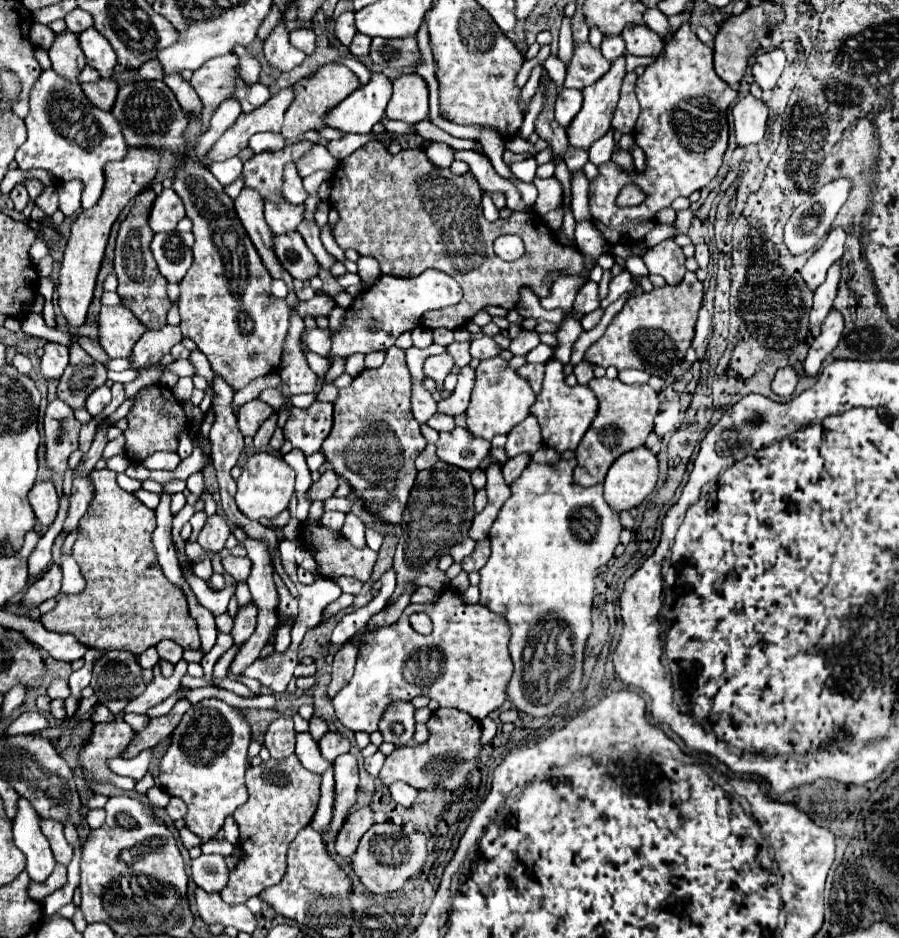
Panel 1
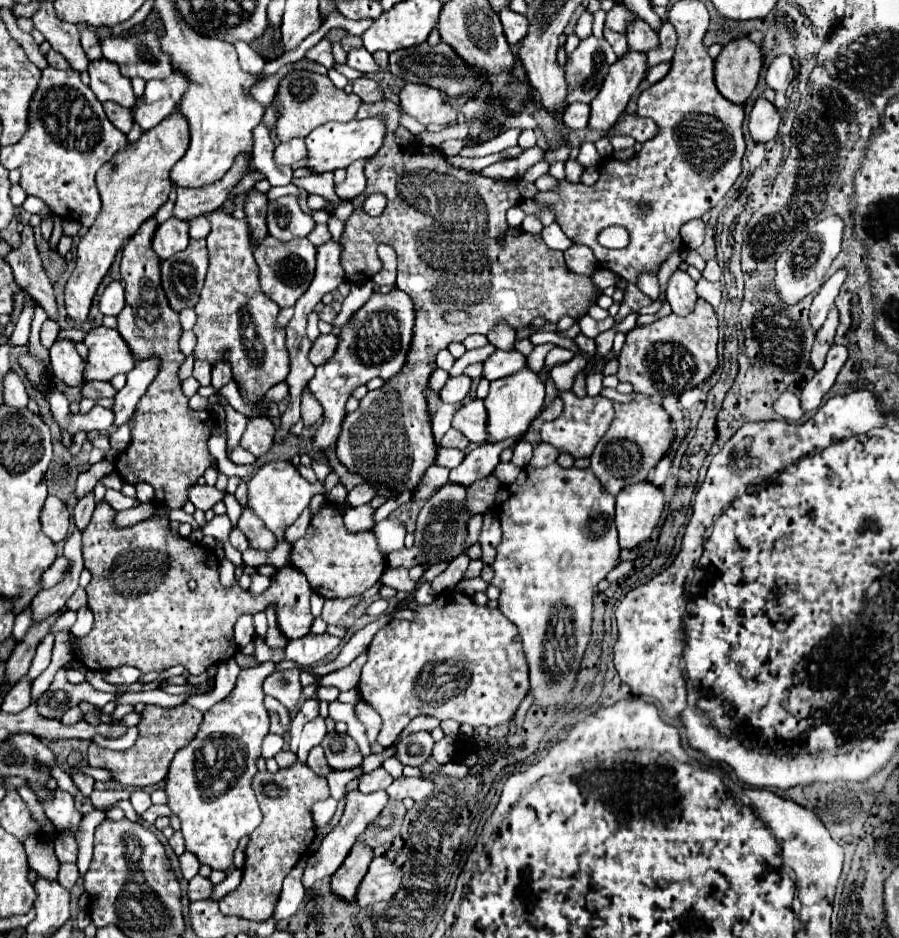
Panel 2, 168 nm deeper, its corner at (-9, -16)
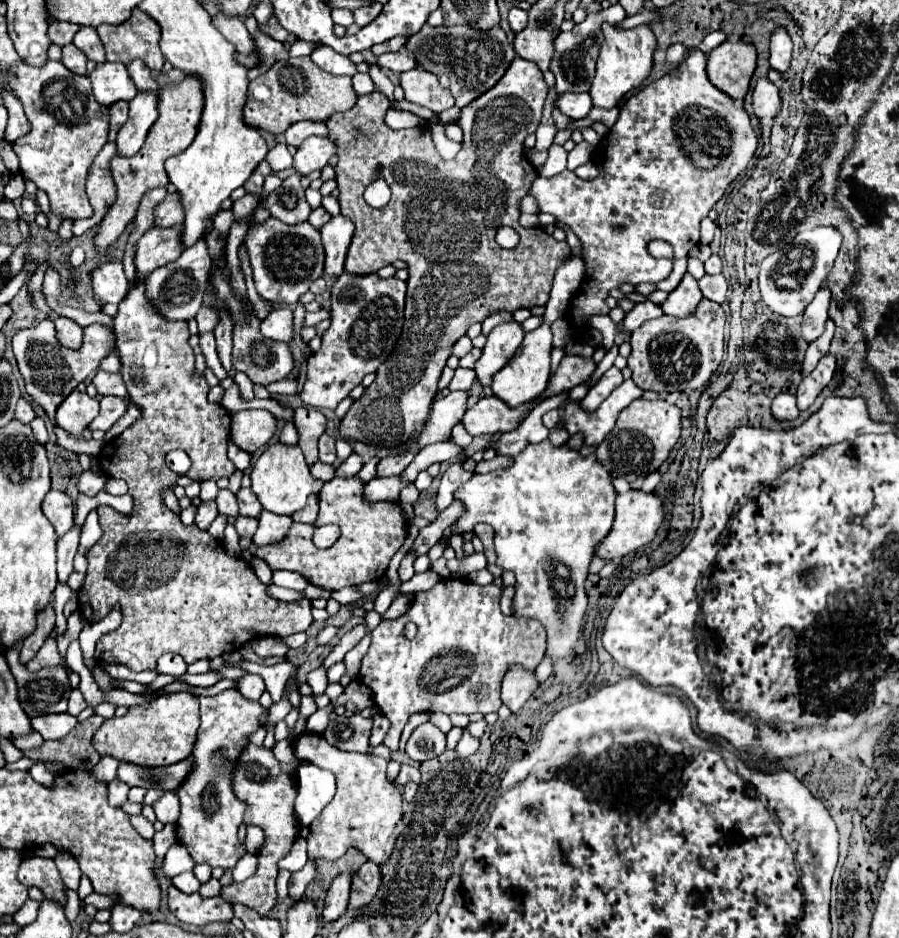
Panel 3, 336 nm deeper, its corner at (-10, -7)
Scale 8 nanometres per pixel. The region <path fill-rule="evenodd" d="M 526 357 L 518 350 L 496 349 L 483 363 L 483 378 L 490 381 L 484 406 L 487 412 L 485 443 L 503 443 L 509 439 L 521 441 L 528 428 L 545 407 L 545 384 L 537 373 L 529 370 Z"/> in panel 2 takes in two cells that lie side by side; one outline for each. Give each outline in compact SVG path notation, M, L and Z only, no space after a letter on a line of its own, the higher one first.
M496 349L483 363L483 378L488 381L505 378L521 372L527 366L526 357L518 350Z
M524 367L521 372L490 381L489 388L483 400L487 412L485 443L503 443L509 439L521 441L545 407L545 384L539 380L537 373Z

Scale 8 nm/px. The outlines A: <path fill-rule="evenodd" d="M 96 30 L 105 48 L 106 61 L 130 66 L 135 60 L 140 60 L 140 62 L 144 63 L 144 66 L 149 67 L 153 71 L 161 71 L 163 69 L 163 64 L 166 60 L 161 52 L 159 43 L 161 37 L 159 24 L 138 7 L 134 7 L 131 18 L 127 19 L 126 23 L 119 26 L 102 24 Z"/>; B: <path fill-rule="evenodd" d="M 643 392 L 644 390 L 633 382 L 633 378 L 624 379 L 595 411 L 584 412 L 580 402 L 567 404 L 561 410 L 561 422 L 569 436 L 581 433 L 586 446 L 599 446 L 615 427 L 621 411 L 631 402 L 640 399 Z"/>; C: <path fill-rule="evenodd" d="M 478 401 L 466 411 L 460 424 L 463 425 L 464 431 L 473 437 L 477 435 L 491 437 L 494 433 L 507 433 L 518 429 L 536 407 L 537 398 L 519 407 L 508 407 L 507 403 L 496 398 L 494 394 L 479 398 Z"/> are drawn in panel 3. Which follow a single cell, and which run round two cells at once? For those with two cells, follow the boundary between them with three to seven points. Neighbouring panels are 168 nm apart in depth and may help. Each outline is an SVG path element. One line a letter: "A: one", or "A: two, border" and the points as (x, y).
A: one
B: one
C: one

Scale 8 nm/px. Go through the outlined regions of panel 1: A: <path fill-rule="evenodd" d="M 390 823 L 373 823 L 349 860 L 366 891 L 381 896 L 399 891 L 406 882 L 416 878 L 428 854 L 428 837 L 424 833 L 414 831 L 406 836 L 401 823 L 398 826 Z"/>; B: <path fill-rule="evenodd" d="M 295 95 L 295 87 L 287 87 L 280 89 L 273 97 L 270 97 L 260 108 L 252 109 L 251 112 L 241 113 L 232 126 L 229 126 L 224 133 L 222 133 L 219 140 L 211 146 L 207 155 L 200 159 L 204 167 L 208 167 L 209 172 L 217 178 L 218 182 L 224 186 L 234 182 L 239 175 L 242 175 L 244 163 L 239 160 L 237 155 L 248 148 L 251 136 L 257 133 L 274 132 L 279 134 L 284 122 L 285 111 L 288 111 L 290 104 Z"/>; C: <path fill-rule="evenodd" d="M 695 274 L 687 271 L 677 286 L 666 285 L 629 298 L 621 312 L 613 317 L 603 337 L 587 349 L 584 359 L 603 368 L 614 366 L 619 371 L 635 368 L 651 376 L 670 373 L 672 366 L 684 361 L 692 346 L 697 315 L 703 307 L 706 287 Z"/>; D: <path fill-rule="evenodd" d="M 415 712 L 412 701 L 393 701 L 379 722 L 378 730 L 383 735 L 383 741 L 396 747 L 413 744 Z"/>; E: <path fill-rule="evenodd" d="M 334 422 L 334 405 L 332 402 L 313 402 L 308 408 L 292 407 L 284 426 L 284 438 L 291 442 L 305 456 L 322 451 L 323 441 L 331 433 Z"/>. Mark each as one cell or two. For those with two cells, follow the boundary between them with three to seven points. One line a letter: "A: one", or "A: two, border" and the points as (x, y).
A: one
B: two, border (236, 156), (228, 157), (222, 161), (213, 161), (209, 167)
C: one
D: one
E: one

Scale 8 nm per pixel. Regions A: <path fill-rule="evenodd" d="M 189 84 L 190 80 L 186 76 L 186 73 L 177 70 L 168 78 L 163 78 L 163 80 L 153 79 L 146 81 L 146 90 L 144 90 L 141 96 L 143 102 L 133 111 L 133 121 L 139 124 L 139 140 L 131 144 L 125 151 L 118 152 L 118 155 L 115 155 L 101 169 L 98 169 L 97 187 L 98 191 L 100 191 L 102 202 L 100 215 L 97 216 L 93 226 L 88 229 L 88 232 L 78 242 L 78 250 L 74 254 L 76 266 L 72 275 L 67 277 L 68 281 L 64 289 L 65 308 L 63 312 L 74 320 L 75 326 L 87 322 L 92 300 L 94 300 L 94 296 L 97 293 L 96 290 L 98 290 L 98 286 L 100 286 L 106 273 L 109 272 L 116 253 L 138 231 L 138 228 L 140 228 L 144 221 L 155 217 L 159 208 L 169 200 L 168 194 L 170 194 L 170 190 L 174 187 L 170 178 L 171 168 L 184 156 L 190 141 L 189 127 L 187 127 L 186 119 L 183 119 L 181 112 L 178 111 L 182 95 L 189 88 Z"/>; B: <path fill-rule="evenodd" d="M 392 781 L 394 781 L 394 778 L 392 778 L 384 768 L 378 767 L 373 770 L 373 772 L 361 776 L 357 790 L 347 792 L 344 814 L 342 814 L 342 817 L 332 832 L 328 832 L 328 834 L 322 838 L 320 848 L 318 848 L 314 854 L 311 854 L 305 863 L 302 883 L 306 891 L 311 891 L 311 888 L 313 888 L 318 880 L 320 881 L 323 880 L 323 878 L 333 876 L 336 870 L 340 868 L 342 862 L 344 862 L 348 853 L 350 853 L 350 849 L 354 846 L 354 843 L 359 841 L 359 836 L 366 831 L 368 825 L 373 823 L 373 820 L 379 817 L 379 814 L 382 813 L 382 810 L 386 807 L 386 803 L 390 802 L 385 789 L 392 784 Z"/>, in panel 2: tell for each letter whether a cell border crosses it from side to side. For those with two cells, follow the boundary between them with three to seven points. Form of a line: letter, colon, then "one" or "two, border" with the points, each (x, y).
A: two, border (177, 110), (151, 128), (140, 132)
B: two, border (357, 789), (366, 793), (384, 790)

